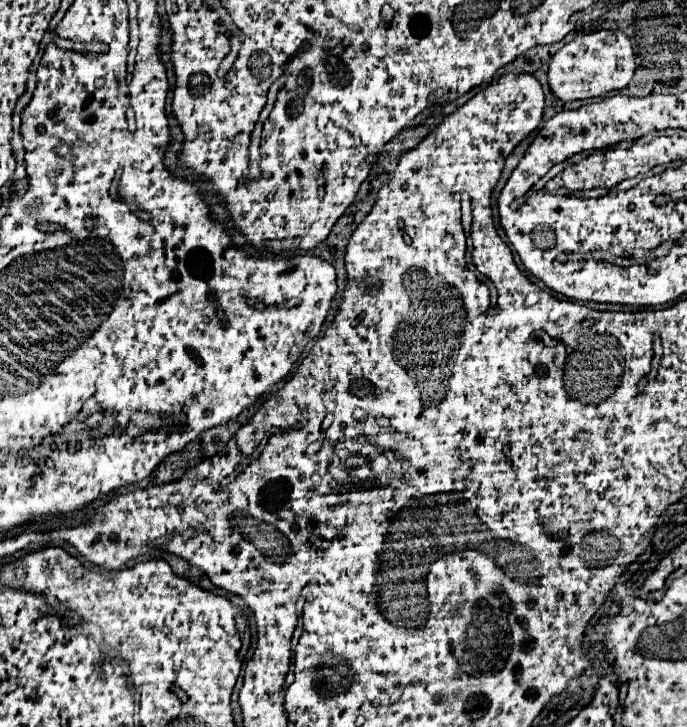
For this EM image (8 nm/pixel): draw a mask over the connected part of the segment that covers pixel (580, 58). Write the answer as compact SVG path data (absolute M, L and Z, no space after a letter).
M596 31L566 43L550 61L548 85L562 101L600 97L626 87L634 75L636 63L632 43L622 31Z

